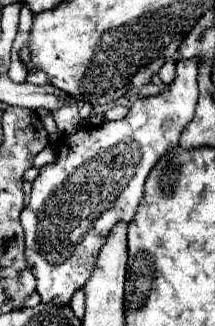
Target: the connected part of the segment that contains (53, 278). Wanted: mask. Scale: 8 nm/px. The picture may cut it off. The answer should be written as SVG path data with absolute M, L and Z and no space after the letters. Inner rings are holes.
M196 59L176 63L176 79L158 95L138 99L128 115L120 121L106 121L100 127L84 127L76 133L62 137L58 147L58 159L42 167L38 179L32 185L30 203L20 215L26 239L26 263L36 277L36 291L42 303L68 305L76 289L82 289L92 269L96 267L98 253L106 243L112 227L120 221L130 223L142 201L144 181L156 161L172 147L178 145L180 133L194 115L198 101L198 65Z

